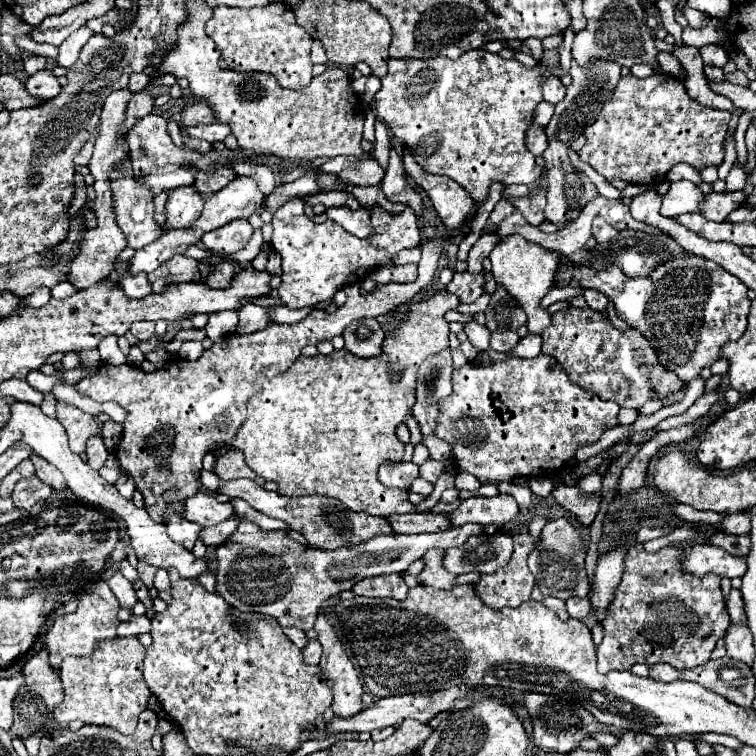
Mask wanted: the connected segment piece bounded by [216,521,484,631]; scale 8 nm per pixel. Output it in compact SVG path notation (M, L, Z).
M240 521L238 529L216 549L216 593L228 601L228 605L246 613L262 613L274 617L282 627L298 627L302 631L310 631L320 613L320 607L332 595L348 591L356 581L366 577L378 577L388 573L404 573L410 563L420 559L428 549L450 549L460 547L472 533L484 533L482 525L464 525L452 527L440 533L422 533L422 535L376 535L370 541L358 547L341 547L338 551L322 551L316 547L304 547L288 537L284 531L262 531L256 523Z

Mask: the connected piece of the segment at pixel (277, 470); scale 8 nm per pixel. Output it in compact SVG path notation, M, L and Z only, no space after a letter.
M440 291L428 301L412 303L398 327L386 335L382 353L372 359L354 357L348 349L334 351L332 355L300 355L286 373L272 377L264 389L248 401L248 417L232 439L232 447L244 453L246 463L260 477L276 481L280 495L326 495L342 501L352 511L366 511L380 517L412 513L414 505L406 499L406 493L384 487L378 481L378 467L388 461L400 461L404 455L404 443L398 441L396 427L410 415L416 403L418 367L426 357L448 349L450 329L444 315L458 305L460 299L448 291Z

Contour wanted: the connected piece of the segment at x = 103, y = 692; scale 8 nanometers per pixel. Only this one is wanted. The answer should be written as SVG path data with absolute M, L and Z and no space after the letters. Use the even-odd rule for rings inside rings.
M114 637L96 641L90 657L66 657L66 697L54 707L54 721L66 725L80 719L88 725L106 725L124 735L134 733L138 715L146 709L150 689L142 675L144 647L138 637Z

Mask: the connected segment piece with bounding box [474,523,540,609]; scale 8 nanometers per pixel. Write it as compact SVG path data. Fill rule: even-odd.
M524 523L510 527L508 533L514 537L514 553L512 553L512 559L508 561L508 565L498 567L492 575L484 575L484 573L482 573L480 579L474 583L474 591L476 591L476 595L478 595L478 597L484 601L484 605L488 605L490 609L518 607L518 605L530 601L532 587L536 585L536 579L534 579L534 575L530 573L526 559L528 559L530 551L540 543L540 537L530 537L528 527L526 527Z

